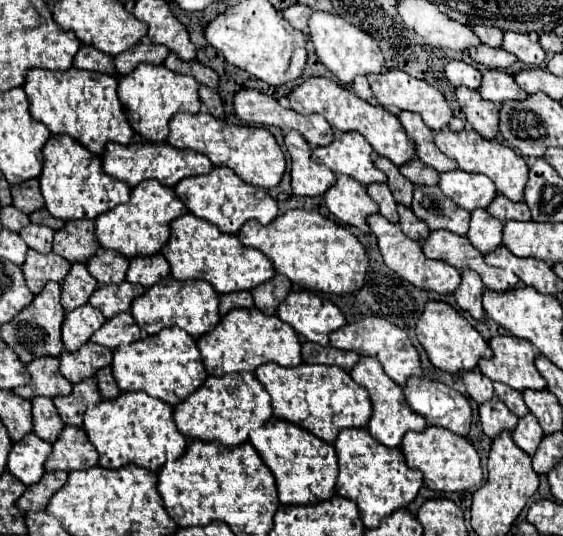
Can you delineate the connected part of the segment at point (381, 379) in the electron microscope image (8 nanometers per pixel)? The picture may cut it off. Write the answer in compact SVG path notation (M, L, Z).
M362 356L362 358L358 360L358 364L354 366L354 370L350 370L350 376L354 378L354 382L362 384L362 386L368 390L368 394L370 394L370 400L372 400L372 418L370 418L370 422L368 422L368 430L370 430L370 434L372 434L378 442L382 442L382 444L388 446L388 448L396 448L396 446L400 446L402 436L404 436L408 430L422 432L422 430L426 428L426 420L424 420L420 414L414 414L414 412L406 406L402 388L400 388L396 382L392 382L392 380L384 374L384 370L382 370L382 366L380 366L380 362L378 362L376 358L372 358L372 356Z

